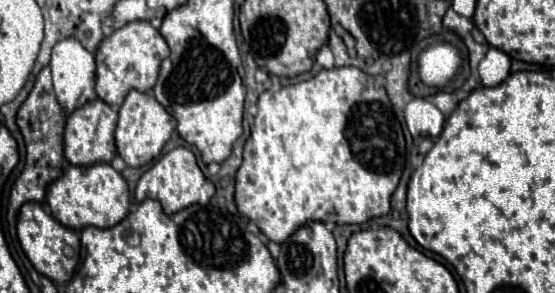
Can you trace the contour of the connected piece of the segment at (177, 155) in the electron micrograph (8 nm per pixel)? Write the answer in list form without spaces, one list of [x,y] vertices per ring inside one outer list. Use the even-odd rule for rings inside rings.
[[[177,147],[173,151],[169,151],[167,155],[163,155],[149,171],[145,171],[137,183],[135,189],[135,199],[141,203],[145,199],[157,199],[163,205],[163,211],[167,215],[173,215],[189,205],[195,203],[209,203],[209,199],[215,195],[215,185],[201,173],[195,155],[185,149],[185,147]]]

